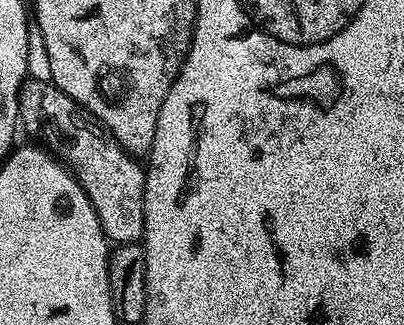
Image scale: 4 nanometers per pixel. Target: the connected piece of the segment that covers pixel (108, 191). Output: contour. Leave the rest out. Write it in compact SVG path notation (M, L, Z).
M44 80L22 81L22 90L18 94L18 119L21 127L26 128L30 136L43 136L45 143L60 157L63 164L74 173L80 182L84 194L92 202L96 214L100 218L100 226L104 230L107 241L111 245L136 244L146 235L144 230L144 186L146 170L135 157L125 152L116 142L111 132L106 131L89 112L83 110L72 96L64 94L53 83Z

